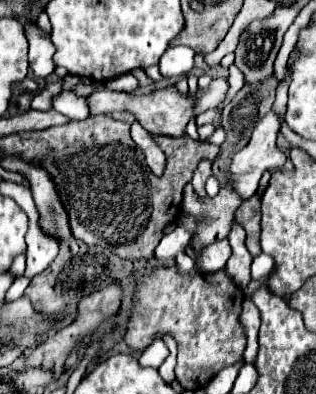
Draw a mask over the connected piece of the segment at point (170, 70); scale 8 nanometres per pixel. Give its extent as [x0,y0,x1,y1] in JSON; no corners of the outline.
[159,47,195,77]

